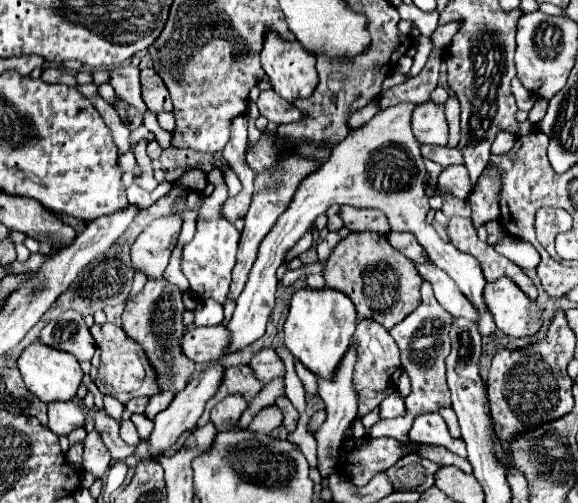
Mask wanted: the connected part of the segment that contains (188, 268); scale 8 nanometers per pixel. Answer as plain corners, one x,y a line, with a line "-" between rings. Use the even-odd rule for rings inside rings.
216,167
208,174
208,181
215,184
215,190
209,198
203,200
199,212
197,212
197,232
195,238
183,248
183,258
181,258
181,272
189,280
191,292
199,300
217,300
225,302
229,284
231,284
231,270
235,266
235,254
237,254
237,244
241,234
235,230
231,222
225,220
225,216
219,212
219,200
227,200
227,186
223,182
221,170

